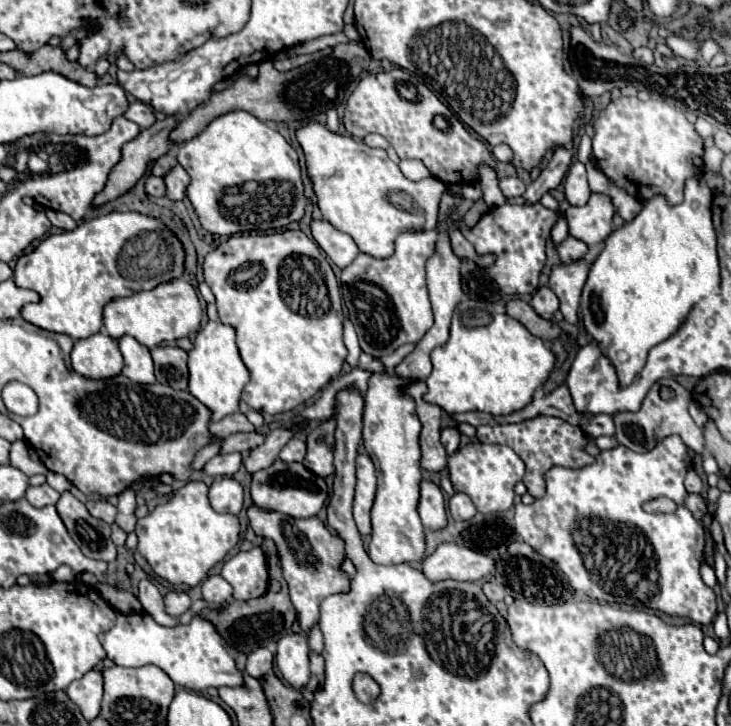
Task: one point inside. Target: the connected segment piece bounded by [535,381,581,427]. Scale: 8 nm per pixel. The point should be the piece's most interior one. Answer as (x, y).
(558, 404)

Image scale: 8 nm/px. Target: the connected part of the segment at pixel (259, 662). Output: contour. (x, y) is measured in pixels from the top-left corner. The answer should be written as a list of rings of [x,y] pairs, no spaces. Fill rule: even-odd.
[[[259,647],[257,651],[251,651],[245,665],[247,673],[255,679],[261,679],[269,671],[273,671],[273,653],[267,647]]]

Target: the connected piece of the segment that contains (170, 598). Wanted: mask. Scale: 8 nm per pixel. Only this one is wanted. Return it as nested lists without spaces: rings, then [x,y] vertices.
[[[169,591],[163,599],[165,599],[165,611],[171,617],[179,617],[179,615],[183,615],[191,607],[191,599],[183,591]]]

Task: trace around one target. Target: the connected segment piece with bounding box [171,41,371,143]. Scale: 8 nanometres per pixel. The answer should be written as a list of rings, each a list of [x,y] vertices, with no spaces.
[[[349,41],[345,45],[337,45],[329,57],[321,61],[311,61],[287,73],[279,73],[271,61],[261,61],[257,77],[241,77],[235,81],[233,87],[213,93],[209,101],[205,101],[203,105],[199,105],[197,109],[193,109],[187,117],[179,121],[179,125],[171,133],[171,139],[175,143],[187,141],[199,135],[213,119],[235,109],[243,109],[261,121],[289,123],[289,121],[313,119],[315,115],[325,113],[327,109],[337,107],[343,101],[345,89],[367,69],[369,61],[371,57],[361,41]]]

